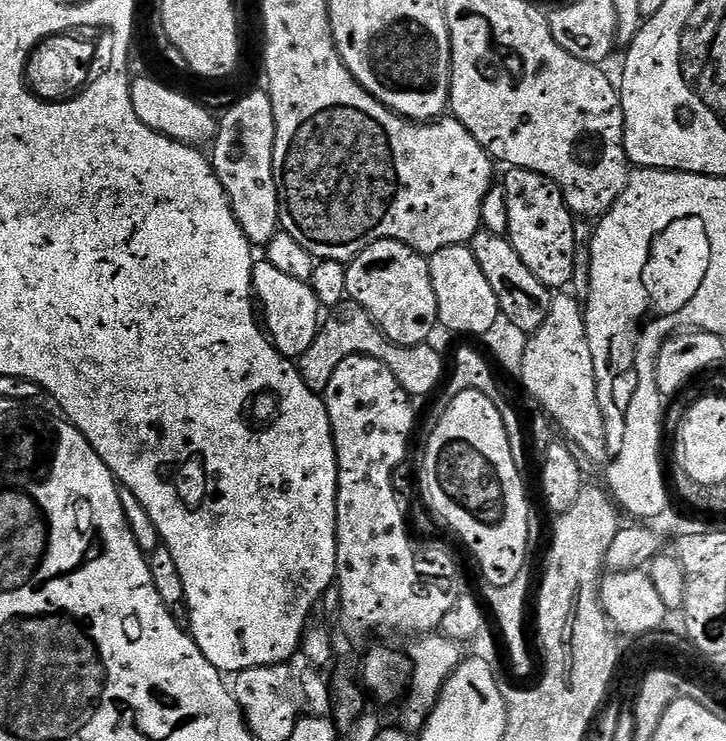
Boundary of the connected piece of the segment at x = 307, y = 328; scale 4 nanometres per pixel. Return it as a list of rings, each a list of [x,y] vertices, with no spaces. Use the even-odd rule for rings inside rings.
[[[260,258],[252,266],[252,291],[262,309],[262,324],[273,346],[289,358],[299,358],[306,354],[320,332],[322,323],[322,305],[311,283],[292,278],[285,271],[278,270],[267,258]]]

